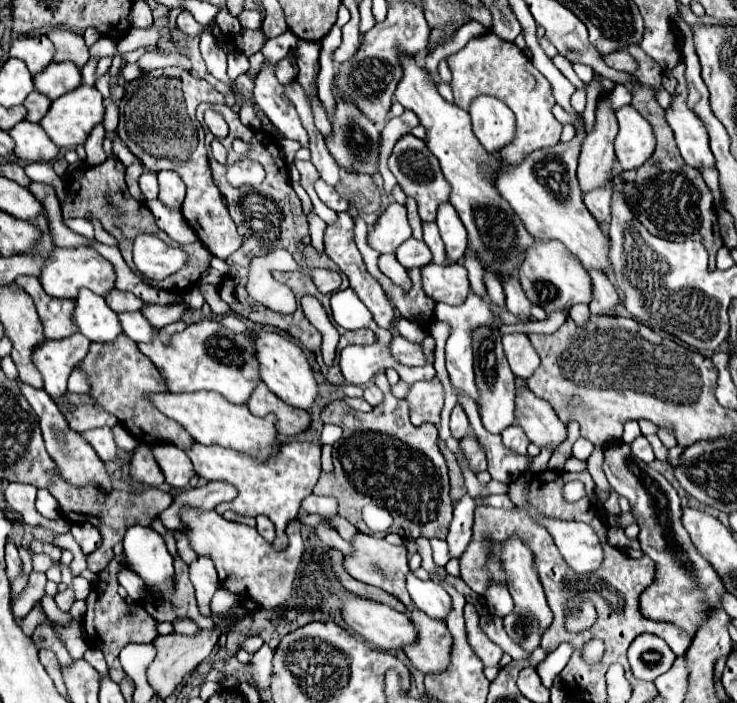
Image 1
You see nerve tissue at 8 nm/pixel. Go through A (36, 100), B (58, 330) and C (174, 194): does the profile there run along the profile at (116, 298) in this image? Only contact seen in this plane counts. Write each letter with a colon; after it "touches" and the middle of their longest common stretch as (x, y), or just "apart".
A: apart
B: apart
C: apart

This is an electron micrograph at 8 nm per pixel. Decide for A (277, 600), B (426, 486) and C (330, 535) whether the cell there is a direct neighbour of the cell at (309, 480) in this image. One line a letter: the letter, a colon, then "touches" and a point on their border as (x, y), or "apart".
A: touches (287, 538)
B: touches (316, 482)
C: apart

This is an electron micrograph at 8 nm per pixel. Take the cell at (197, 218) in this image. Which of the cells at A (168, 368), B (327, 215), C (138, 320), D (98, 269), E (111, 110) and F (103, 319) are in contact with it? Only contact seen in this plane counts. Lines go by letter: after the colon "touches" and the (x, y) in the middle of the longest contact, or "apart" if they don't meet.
A: apart
B: apart
C: apart
D: apart
E: touches (119, 116)
F: apart

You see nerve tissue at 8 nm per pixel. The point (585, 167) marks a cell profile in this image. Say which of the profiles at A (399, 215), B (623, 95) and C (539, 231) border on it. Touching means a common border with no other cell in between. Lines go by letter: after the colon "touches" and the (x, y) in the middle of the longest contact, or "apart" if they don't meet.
A: apart
B: touches (611, 102)
C: touches (577, 164)

